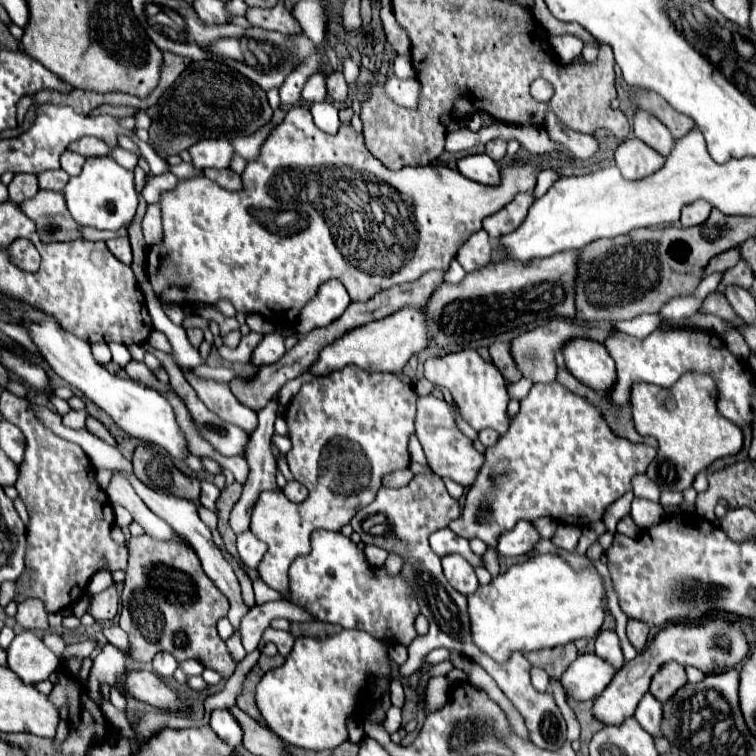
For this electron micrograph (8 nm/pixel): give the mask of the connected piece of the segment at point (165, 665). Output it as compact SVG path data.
M158 653L158 655L154 657L154 661L152 661L152 667L154 667L154 671L156 671L160 677L170 679L170 677L174 675L178 663L176 663L176 659L174 659L170 653Z

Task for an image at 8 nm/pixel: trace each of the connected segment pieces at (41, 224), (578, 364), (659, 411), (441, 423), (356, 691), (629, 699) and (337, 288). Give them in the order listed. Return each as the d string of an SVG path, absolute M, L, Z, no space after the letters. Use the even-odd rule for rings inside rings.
M38 191L36 197L18 205L26 217L36 221L40 241L74 241L80 239L78 225L66 209L66 201L58 191Z
M574 339L562 349L568 371L596 393L610 393L616 381L614 359L604 345L590 339Z
M688 371L668 389L648 383L636 383L630 389L630 403L636 431L658 441L658 453L646 475L662 491L684 491L692 485L696 473L706 469L716 459L736 455L742 449L742 431L736 429L716 409L716 383L710 375Z
M424 395L418 399L416 435L418 435L418 441L424 449L424 455L426 455L430 469L438 477L442 477L442 479L450 477L452 481L460 483L462 487L472 487L472 483L476 481L476 477L482 469L484 457L474 449L472 441L458 429L454 413L444 399L436 399L434 395Z
M344 629L338 635L326 639L298 637L284 665L270 669L256 685L256 709L260 711L266 727L290 745L312 751L336 749L348 741L348 723L366 701L366 683L370 675L390 679L390 659L388 645L374 639L366 631Z
M706 619L696 625L688 625L688 623L668 625L658 631L658 635L652 639L652 643L642 653L638 653L632 661L628 661L616 673L612 683L602 691L602 695L594 703L594 715L604 725L620 725L624 719L632 717L640 699L644 697L644 693L648 693L654 673L660 671L660 667L666 665L668 661L676 661L684 667L690 665L710 675L710 673L722 673L722 671L734 669L748 655L748 649L750 647L748 647L744 631L734 623L726 625L726 621ZM720 641L726 641L726 647Z
M330 279L320 285L316 297L302 309L300 323L298 323L298 335L306 335L312 329L324 327L332 323L344 309L350 305L350 295L346 293L344 285L336 279Z

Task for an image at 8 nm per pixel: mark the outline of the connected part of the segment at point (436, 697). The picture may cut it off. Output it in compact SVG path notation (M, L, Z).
M446 677L430 679L430 685L428 685L428 713L432 709L438 709L438 705L442 705L446 699L448 699L448 681L446 681Z

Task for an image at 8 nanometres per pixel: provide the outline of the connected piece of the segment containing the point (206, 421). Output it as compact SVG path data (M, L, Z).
M148 343L144 345L144 349L148 351L148 353L152 353L160 363L162 363L162 367L166 369L166 373L168 373L168 377L170 377L170 387L174 389L174 393L178 395L178 397L182 397L182 401L184 401L184 405L186 405L186 409L188 409L188 413L190 413L190 417L192 417L192 421L196 423L196 427L198 427L198 433L200 433L200 437L204 439L204 441L208 441L212 447L214 447L214 451L218 451L220 455L224 455L224 457L234 457L234 455L244 455L244 451L246 451L246 445L248 445L248 439L250 439L250 435L248 433L242 433L242 429L240 427L236 427L236 425L232 425L232 423L226 423L226 421L222 421L220 417L216 417L216 413L212 413L210 409L206 409L206 405L196 397L196 391L188 385L188 381L184 379L184 375L182 375L182 371L178 369L178 365L170 359L170 355L168 353L162 353L162 351L156 351L156 349L152 349Z

